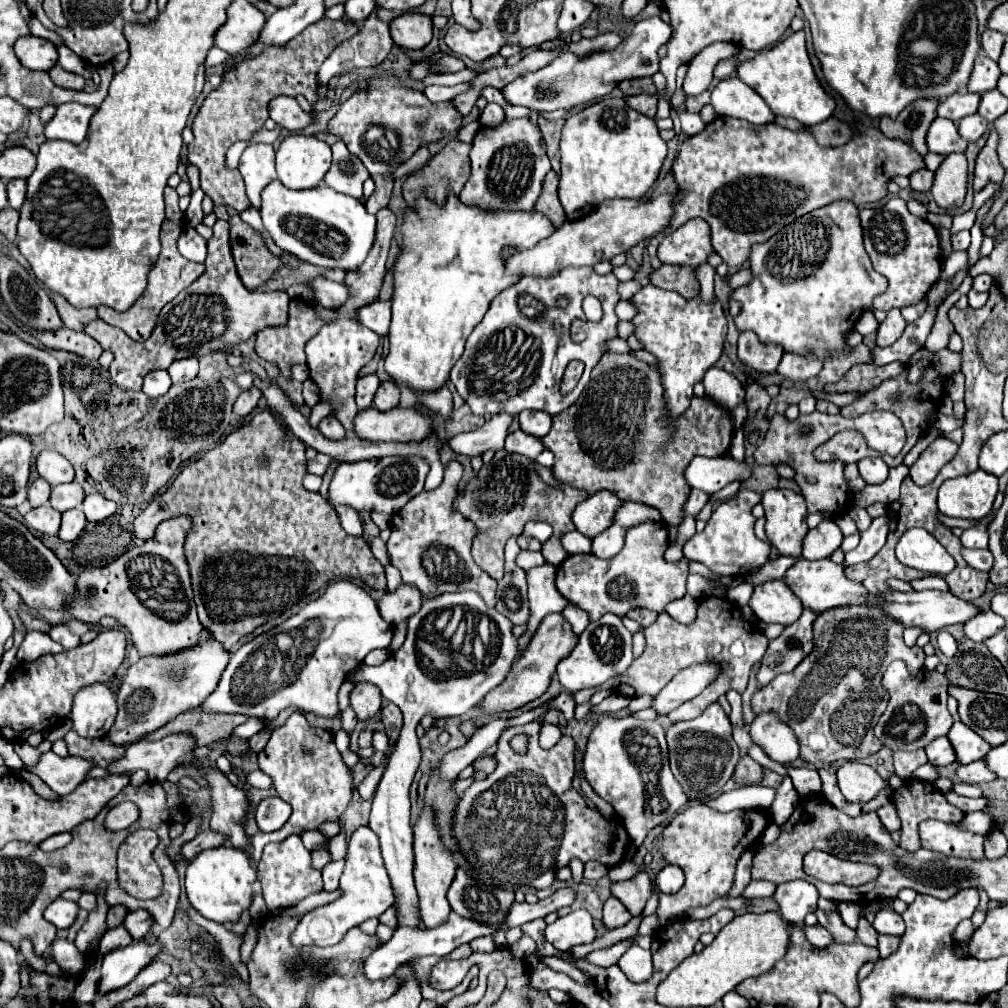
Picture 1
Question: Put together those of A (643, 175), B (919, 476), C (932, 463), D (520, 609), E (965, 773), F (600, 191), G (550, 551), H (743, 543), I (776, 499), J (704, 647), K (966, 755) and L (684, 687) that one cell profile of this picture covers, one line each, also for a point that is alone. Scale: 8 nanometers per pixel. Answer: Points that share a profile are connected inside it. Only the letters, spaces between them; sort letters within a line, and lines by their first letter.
A F
B C
D
E
G
H
I
J
K
L

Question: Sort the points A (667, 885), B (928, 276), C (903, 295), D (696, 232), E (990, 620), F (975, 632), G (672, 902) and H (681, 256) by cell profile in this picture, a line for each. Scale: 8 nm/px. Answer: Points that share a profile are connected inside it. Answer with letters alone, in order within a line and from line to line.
A
B C
D H
E F
G

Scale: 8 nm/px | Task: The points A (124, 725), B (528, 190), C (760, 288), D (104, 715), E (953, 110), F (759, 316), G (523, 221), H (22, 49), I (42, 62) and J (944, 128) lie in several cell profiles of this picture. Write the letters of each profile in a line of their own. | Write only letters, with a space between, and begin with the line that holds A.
A
B
C F
D
E
G
H I
J

